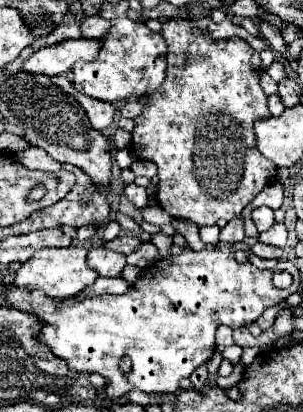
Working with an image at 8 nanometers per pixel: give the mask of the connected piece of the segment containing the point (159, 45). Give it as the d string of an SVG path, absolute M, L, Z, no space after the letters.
M117 17L111 19L109 31L101 37L97 57L93 61L77 61L73 65L73 85L85 95L109 103L143 97L163 83L167 67L165 57L167 43L159 33L153 33L141 19L131 21L129 17Z

